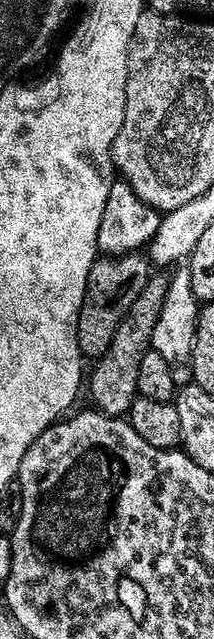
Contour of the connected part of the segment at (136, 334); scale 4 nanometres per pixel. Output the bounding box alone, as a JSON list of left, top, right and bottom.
[89,277,168,418]

